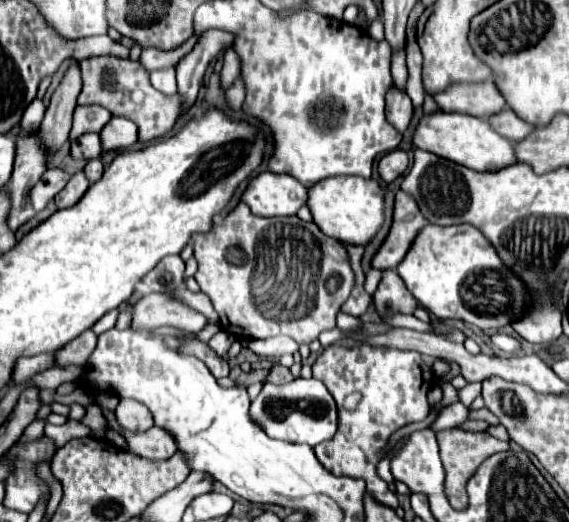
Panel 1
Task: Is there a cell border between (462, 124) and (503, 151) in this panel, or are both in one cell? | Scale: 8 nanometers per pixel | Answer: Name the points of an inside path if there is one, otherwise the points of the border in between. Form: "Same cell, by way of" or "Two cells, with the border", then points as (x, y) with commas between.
Same cell, by way of (481, 140)

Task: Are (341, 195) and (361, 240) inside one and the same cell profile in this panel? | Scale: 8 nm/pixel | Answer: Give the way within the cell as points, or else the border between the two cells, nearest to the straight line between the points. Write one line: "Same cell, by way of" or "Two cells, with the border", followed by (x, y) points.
Same cell, by way of (362, 236)

